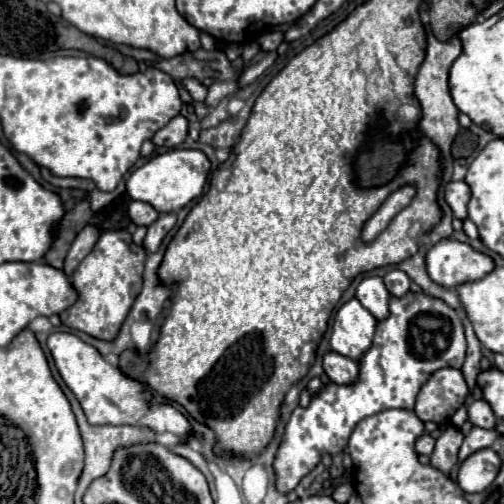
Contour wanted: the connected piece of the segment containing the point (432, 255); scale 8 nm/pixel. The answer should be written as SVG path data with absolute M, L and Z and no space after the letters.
M443 239L427 253L429 277L441 287L479 281L495 269L495 261L457 239Z

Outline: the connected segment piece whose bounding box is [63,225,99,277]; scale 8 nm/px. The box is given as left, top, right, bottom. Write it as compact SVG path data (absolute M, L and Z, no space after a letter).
M87 225L87 227L77 235L77 239L73 241L73 245L71 245L69 253L67 253L67 259L65 259L65 269L63 269L63 271L65 271L67 277L71 277L73 271L75 271L75 267L89 255L89 251L91 251L91 247L95 245L97 237L99 237L99 231L97 231L95 227L91 227L91 225Z

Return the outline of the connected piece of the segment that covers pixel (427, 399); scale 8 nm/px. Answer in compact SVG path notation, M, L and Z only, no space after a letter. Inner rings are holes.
M445 367L435 371L421 387L415 413L421 421L447 421L465 403L467 383L461 369Z

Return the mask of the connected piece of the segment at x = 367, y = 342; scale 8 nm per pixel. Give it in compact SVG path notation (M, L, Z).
M351 299L335 315L331 349L359 363L359 359L363 359L363 351L371 347L375 323L377 319L357 299Z

